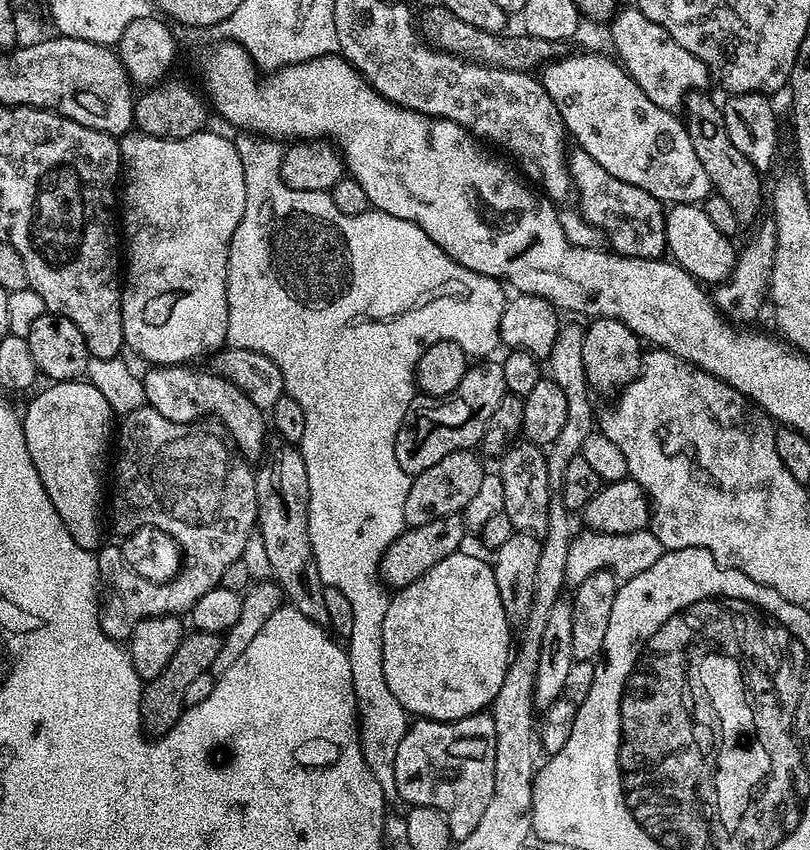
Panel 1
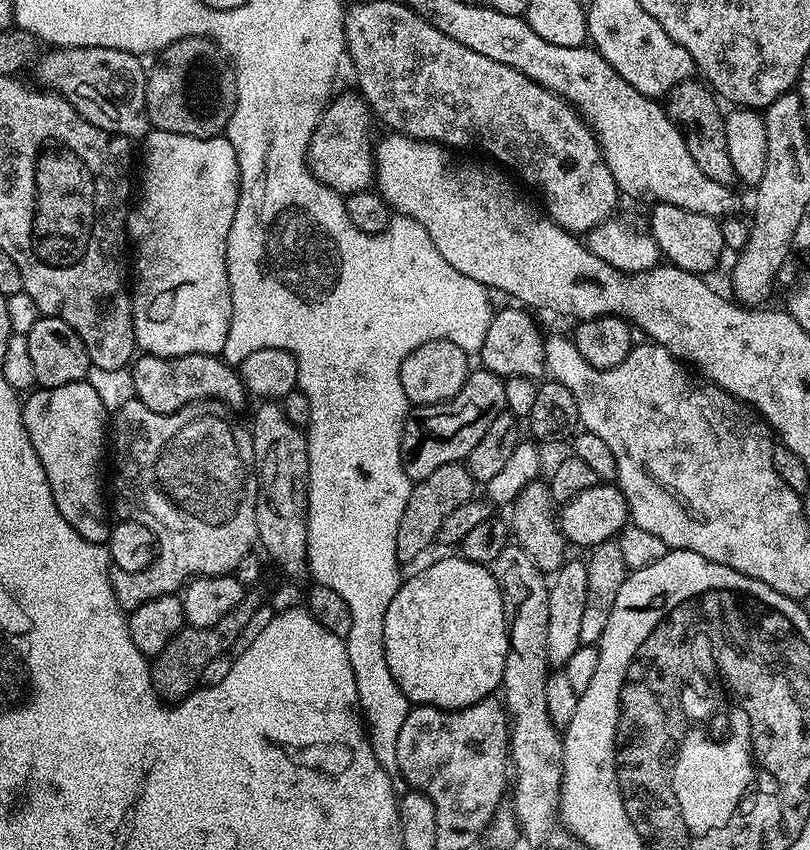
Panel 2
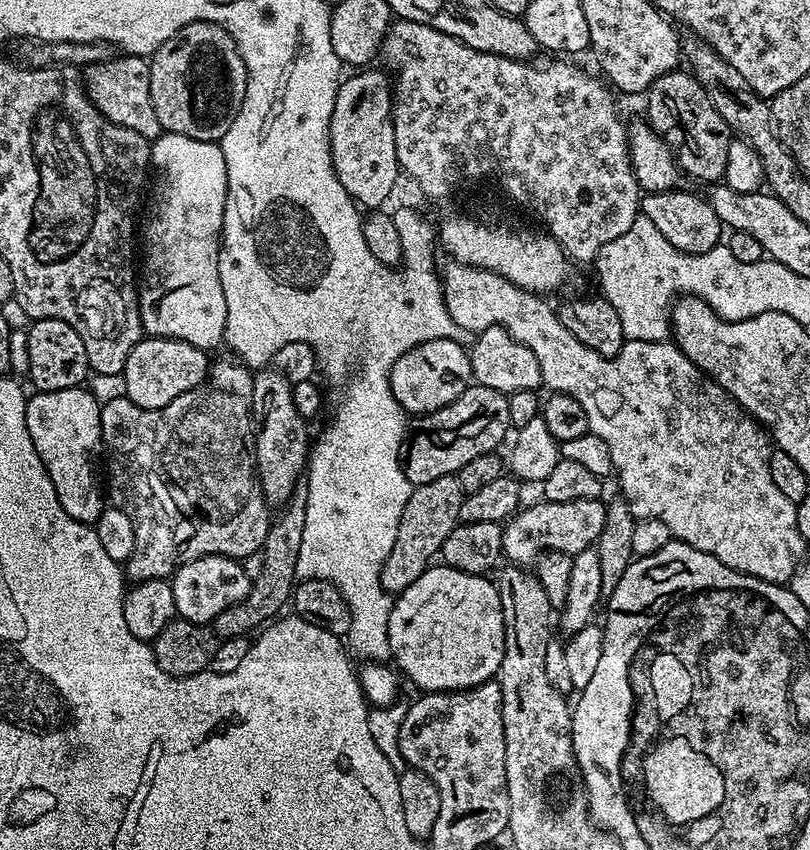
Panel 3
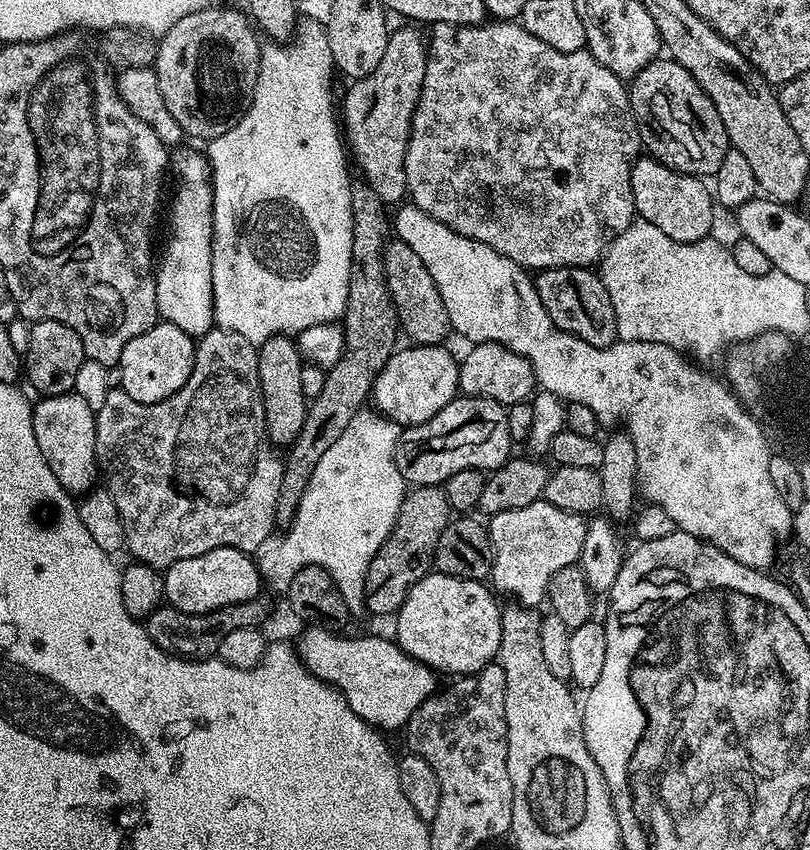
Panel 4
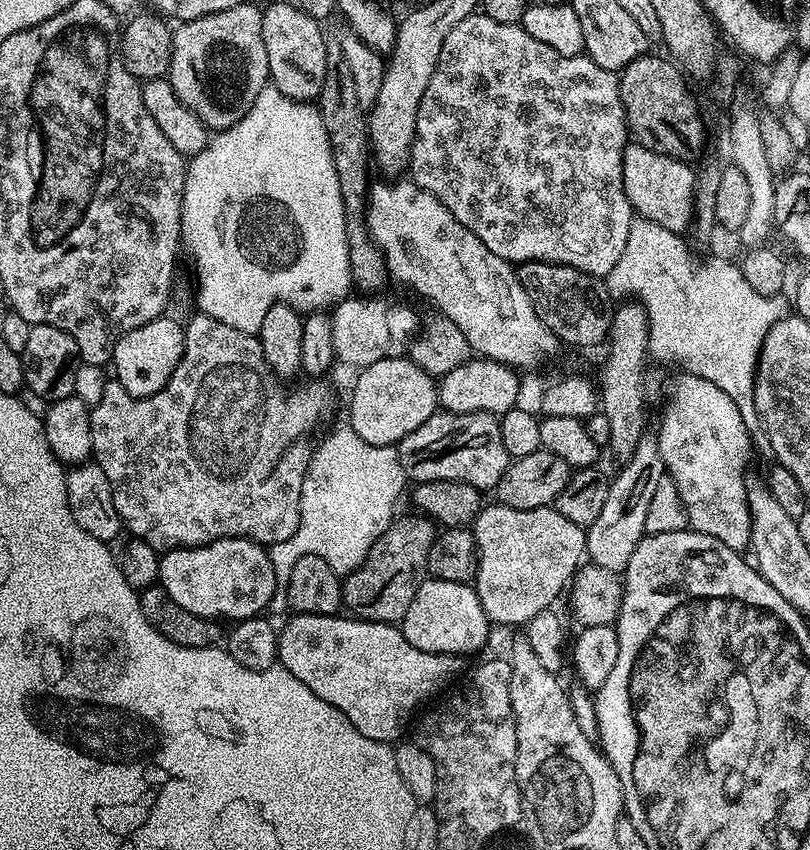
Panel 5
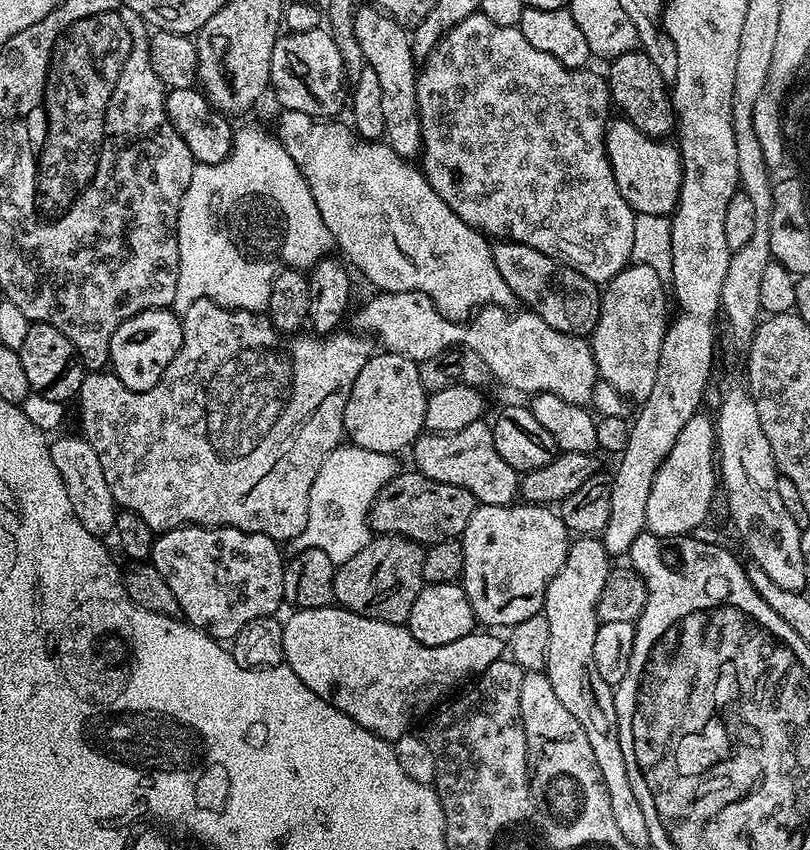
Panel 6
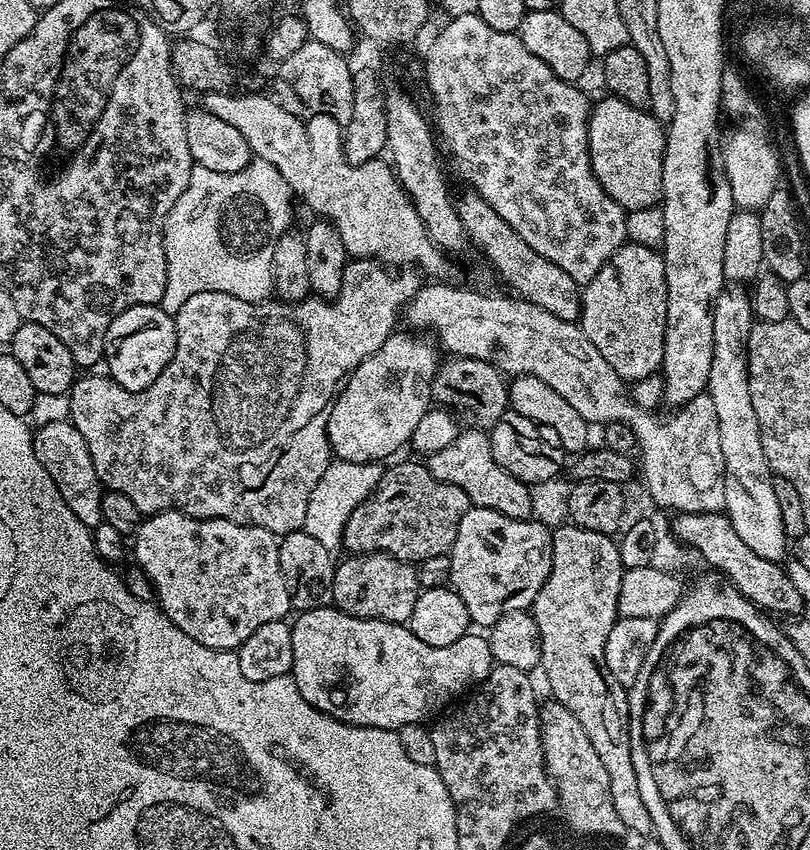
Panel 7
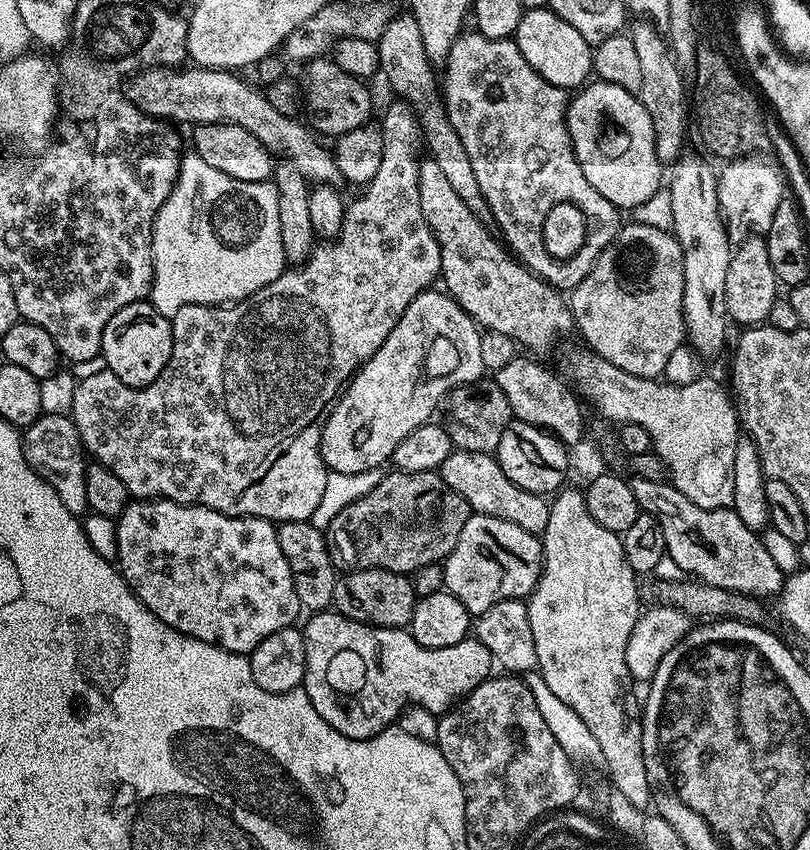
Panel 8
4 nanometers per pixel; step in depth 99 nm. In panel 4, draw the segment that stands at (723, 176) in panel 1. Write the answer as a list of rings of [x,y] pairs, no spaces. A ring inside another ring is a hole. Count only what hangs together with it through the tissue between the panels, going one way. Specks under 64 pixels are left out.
[[[657,58],[631,77],[627,89],[628,107],[634,114],[643,151],[675,172],[715,177],[730,147],[726,126],[722,126],[722,118],[718,118],[714,102],[710,102],[691,74],[676,60]]]

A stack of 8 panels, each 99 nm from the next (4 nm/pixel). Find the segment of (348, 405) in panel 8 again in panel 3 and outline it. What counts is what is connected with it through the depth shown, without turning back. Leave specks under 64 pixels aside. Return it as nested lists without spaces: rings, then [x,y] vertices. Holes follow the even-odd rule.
[[[446,338],[422,342],[406,350],[406,354],[394,362],[390,374],[390,390],[394,392],[394,398],[404,407],[405,413],[416,418],[437,412],[442,406],[454,402],[472,383],[469,349],[459,340]]]

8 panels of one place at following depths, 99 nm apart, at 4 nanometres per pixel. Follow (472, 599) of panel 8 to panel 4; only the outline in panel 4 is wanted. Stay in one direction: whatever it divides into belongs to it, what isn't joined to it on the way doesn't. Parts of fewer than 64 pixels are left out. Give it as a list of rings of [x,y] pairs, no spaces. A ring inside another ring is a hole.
[[[541,498],[522,509],[498,513],[487,521],[486,527],[492,543],[491,587],[497,593],[505,592],[515,603],[540,606],[545,603],[545,592],[554,574],[579,561],[588,520],[558,510],[558,506]]]

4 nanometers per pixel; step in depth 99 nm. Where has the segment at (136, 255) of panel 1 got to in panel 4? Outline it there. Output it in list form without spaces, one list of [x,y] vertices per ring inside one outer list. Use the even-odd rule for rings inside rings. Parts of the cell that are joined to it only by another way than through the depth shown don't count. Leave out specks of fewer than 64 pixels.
[[[203,151],[180,152],[171,157],[170,168],[180,175],[172,209],[168,212],[168,241],[154,268],[156,310],[159,319],[178,326],[187,336],[205,336],[214,326],[212,318],[212,182],[208,157]]]

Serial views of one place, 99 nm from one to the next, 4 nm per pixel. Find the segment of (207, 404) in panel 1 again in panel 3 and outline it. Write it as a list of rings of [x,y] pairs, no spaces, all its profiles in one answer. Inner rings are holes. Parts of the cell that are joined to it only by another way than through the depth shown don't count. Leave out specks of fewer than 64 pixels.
[[[161,336],[141,338],[134,350],[130,350],[130,358],[126,358],[122,373],[124,395],[143,408],[161,408],[204,383],[209,367],[209,353],[198,346],[190,346],[190,342],[167,340]]]

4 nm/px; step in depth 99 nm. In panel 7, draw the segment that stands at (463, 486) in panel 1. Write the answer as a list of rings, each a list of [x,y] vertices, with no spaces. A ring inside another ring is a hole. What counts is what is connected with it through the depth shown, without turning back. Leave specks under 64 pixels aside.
[[[384,552],[352,554],[347,558],[336,565],[332,604],[358,618],[407,625],[410,614],[414,614],[414,602],[422,591],[416,568]]]

